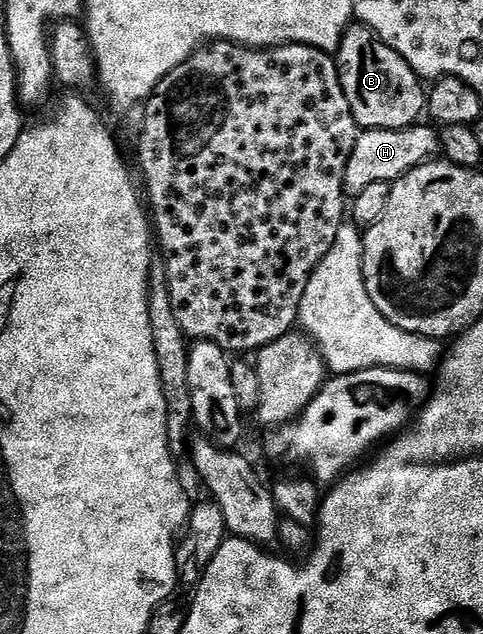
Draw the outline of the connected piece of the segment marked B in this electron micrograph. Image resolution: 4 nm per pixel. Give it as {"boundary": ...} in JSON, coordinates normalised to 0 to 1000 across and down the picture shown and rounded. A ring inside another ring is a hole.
{"boundary":[[[723,41],[710,47],[704,68],[692,77],[696,87],[696,132],[692,126],[692,145],[704,150],[716,175],[729,181],[729,189],[739,196],[739,203],[760,205],[832,205],[855,200],[867,183],[880,181],[878,155],[880,134],[872,121],[853,112],[849,103],[839,98],[816,79],[799,71],[781,68],[768,50],[752,41]]]}

